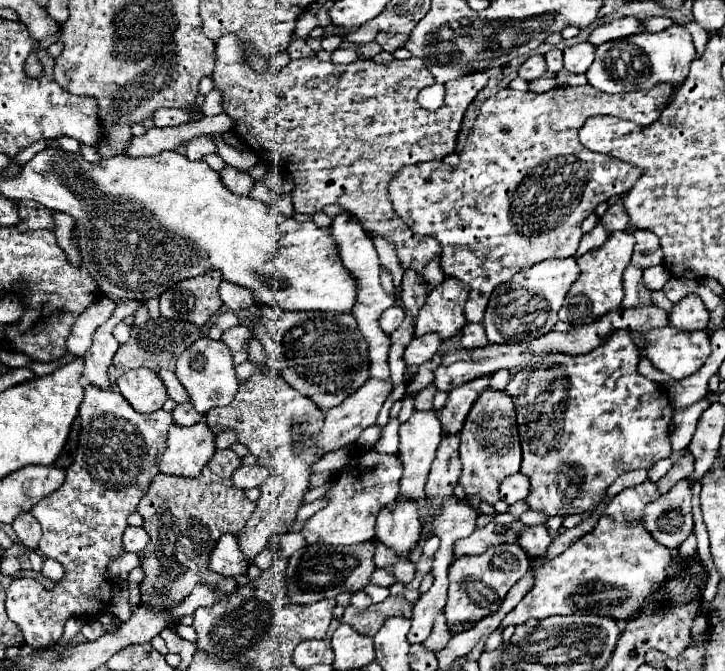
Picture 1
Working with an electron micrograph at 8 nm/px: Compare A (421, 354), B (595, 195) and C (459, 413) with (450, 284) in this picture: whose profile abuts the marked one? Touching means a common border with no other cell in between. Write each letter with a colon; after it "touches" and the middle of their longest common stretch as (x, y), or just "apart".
A: touches (430, 332)
B: touches (468, 292)
C: apart

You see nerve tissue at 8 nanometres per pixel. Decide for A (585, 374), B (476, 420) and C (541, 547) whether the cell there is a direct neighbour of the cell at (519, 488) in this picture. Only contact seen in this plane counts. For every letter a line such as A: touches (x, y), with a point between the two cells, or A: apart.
A: touches (529, 482)
B: touches (503, 480)
C: apart

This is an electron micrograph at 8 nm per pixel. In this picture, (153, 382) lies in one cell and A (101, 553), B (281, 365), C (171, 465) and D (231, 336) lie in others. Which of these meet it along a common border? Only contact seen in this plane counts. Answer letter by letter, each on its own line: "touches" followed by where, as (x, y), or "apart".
A: touches (133, 407)
B: apart
C: apart
D: apart

